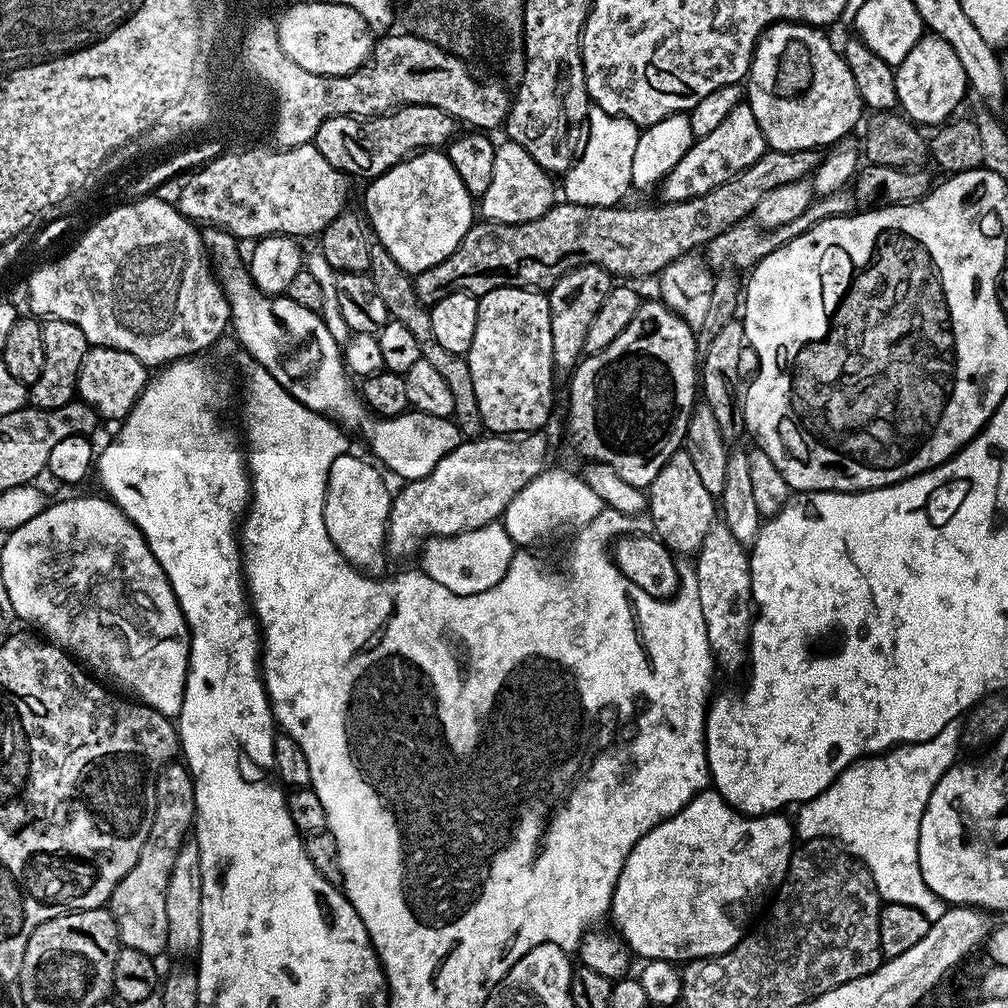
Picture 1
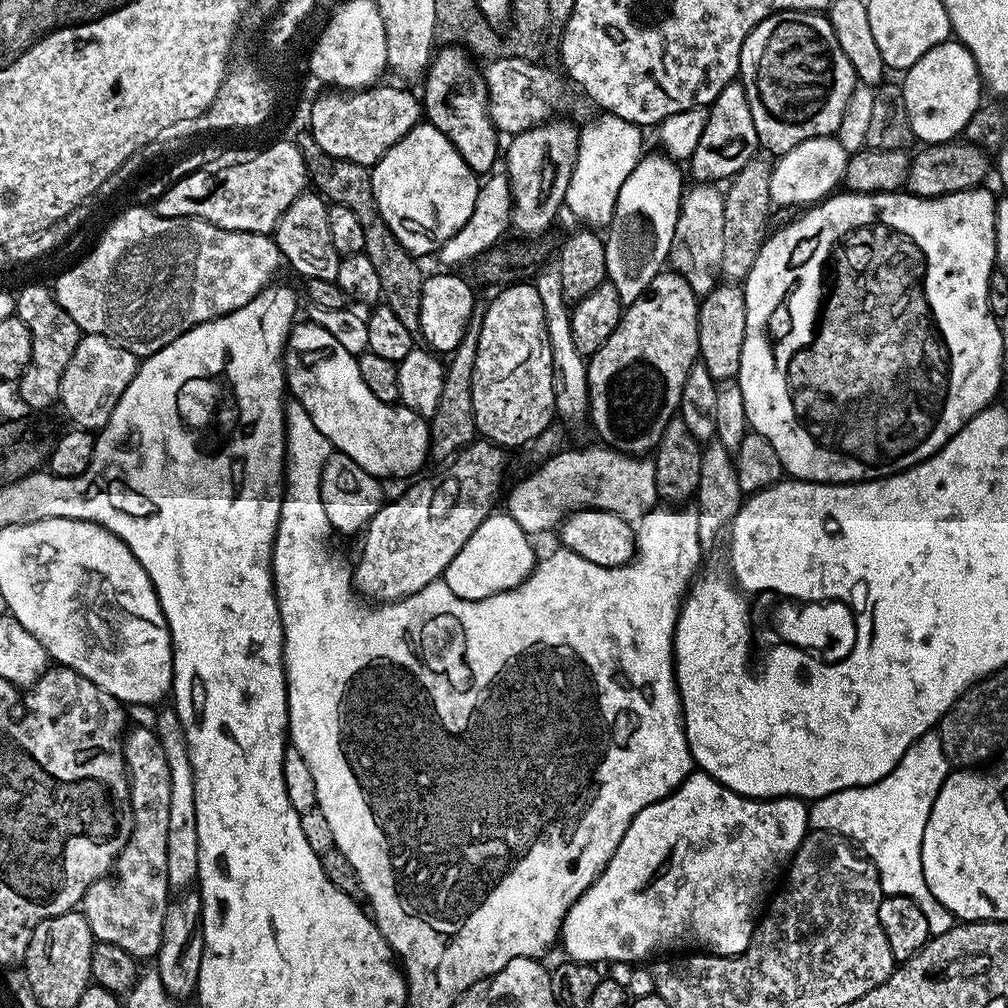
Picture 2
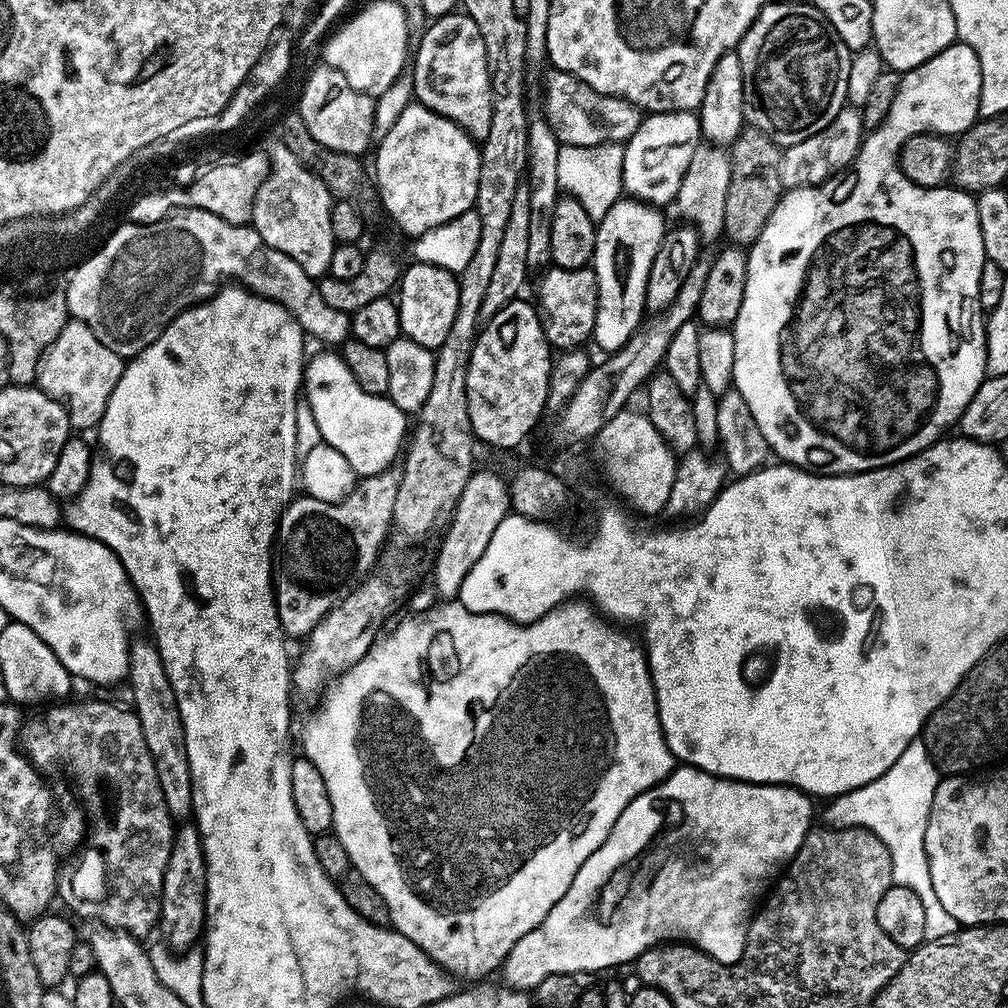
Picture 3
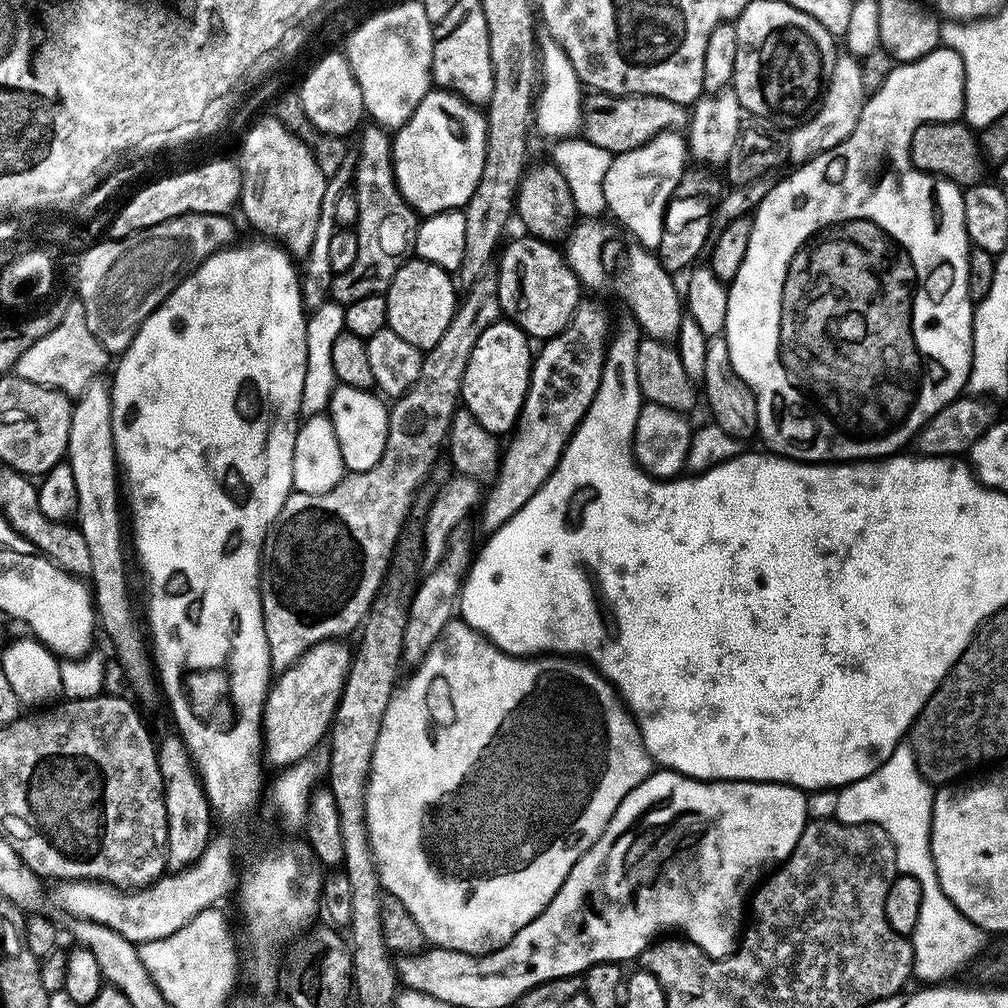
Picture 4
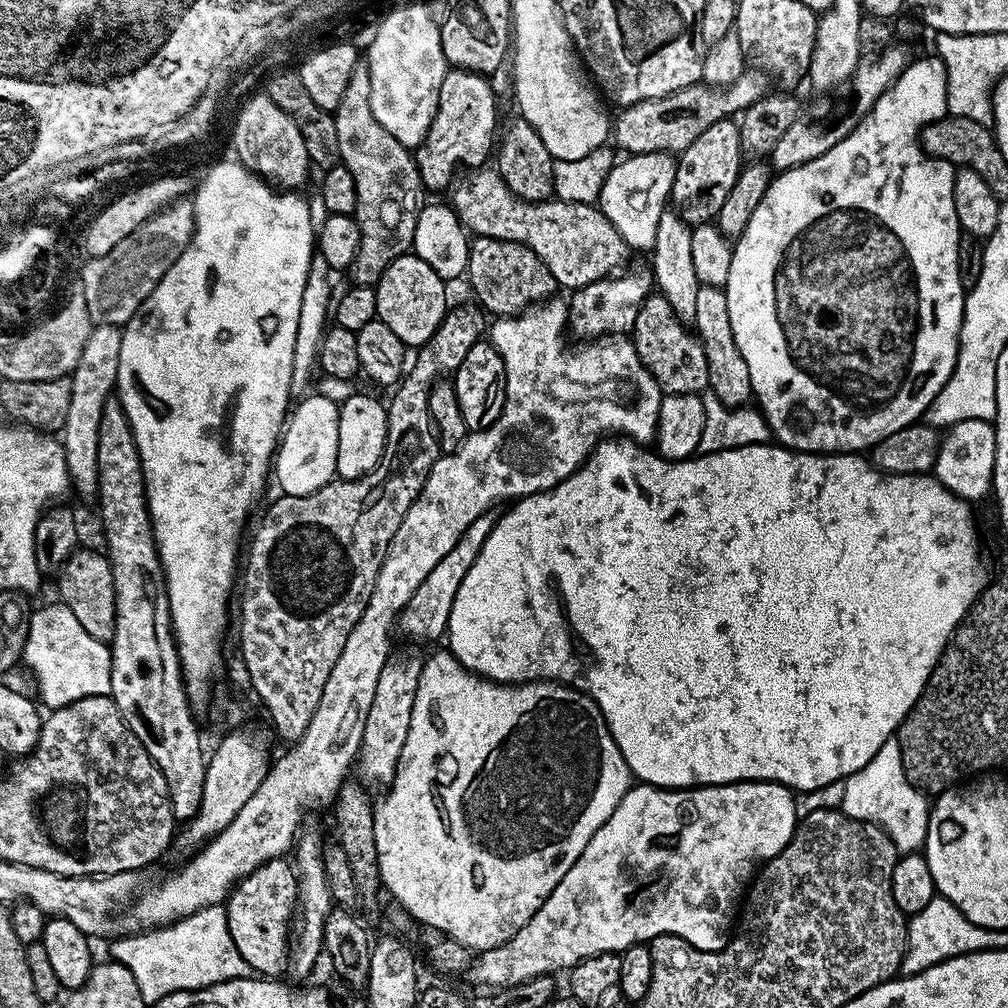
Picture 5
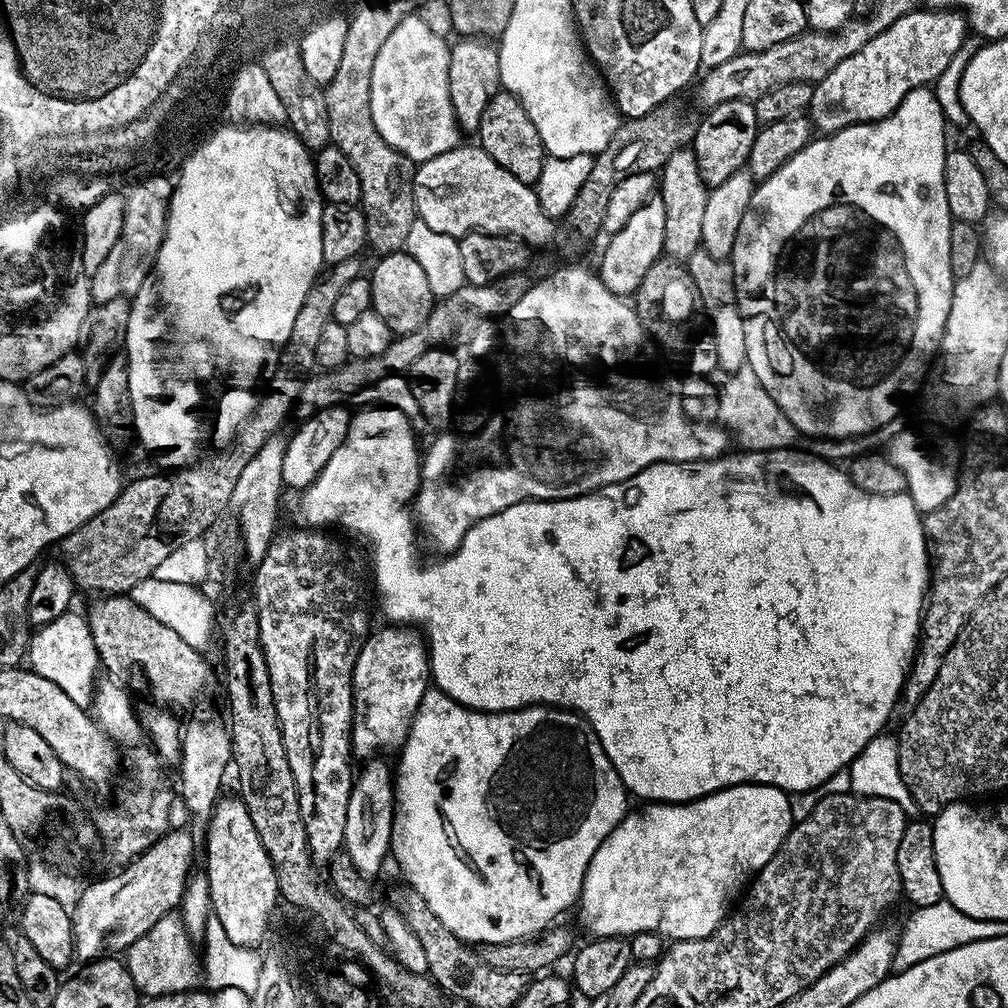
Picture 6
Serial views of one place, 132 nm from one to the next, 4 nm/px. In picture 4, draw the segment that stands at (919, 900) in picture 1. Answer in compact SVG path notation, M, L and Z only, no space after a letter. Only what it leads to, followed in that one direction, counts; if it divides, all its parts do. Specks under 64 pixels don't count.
M902 742L894 750L894 754L890 754L890 758L886 758L886 762L882 766L878 766L878 770L874 770L866 778L862 778L858 782L853 784L846 784L843 788L839 789L835 793L836 796L836 812L834 812L835 819L840 820L843 824L877 824L882 826L882 830L886 830L886 834L890 834L890 842L894 846L896 851L896 870L901 876L913 876L915 880L922 886L922 910L920 911L920 921L918 926L914 926L914 930L911 934L912 942L912 958L914 961L914 976L915 979L920 979L920 982L944 982L949 979L948 976L951 972L956 972L959 968L964 968L980 951L984 948L984 939L986 939L986 933L984 929L979 928L974 922L970 922L966 917L960 913L954 906L954 902L950 902L950 898L946 898L946 894L942 890L940 885L940 879L936 873L936 867L934 866L934 858L932 857L932 798L934 795L933 785L929 784L925 780L924 775L916 769L916 759L912 754L911 743Z

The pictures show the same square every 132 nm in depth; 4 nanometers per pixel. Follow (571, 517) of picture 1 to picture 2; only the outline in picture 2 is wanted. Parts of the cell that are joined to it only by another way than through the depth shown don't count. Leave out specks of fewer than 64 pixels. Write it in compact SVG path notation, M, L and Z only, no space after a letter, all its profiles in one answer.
M584 448L582 450L557 451L536 466L536 470L522 479L510 492L506 506L509 519L518 522L529 536L550 530L555 531L566 516L575 510L597 508L618 514L629 522L639 522L651 508L657 507L656 466L651 459L640 454L625 454L615 448Z

